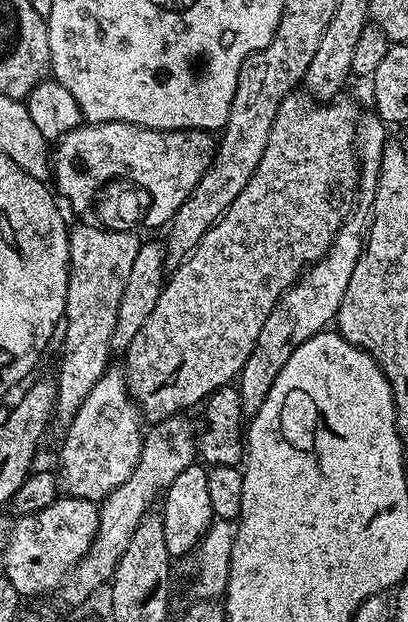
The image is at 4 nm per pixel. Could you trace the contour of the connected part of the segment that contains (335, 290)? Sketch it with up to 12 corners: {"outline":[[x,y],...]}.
{"outline":[[366,213],[275,302],[235,384],[246,417],[336,321]]}

